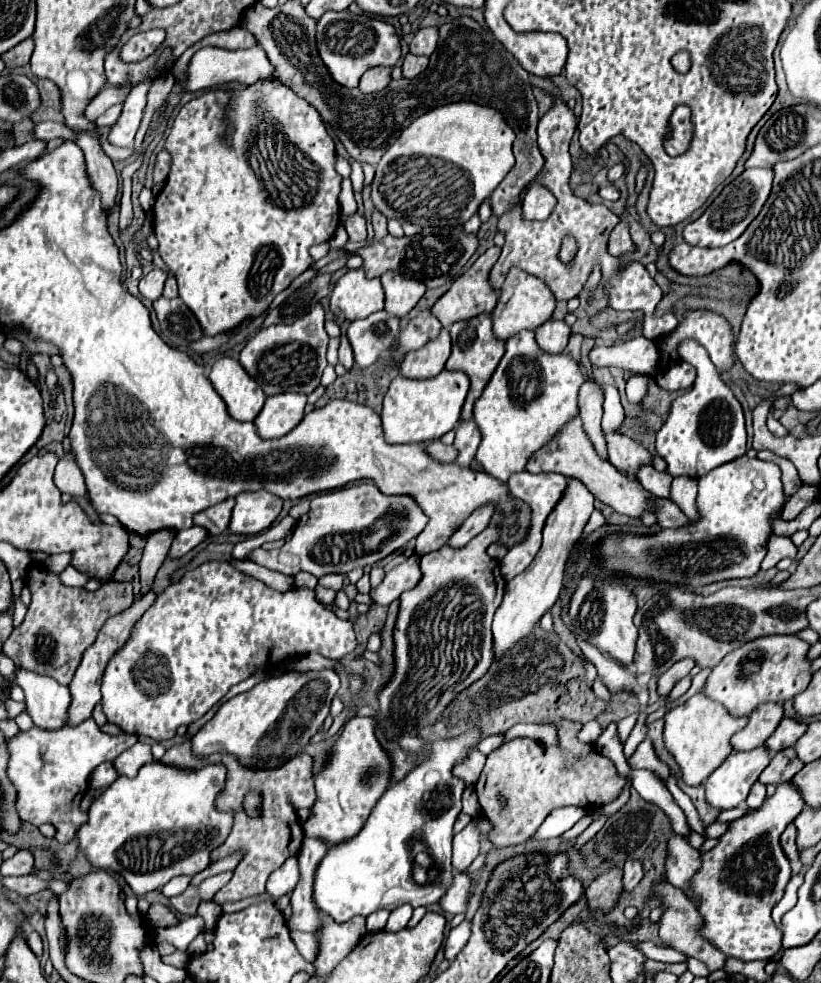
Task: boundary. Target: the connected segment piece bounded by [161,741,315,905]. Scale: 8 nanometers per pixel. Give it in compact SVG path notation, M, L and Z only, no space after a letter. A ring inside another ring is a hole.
M185 741L185 743L179 743L171 749L167 749L161 763L169 765L169 767L193 769L193 771L203 769L213 763L221 763L227 767L225 787L219 793L219 797L215 799L215 807L219 811L233 815L233 827L231 827L225 843L211 851L211 863L215 863L227 855L233 855L235 851L243 851L243 859L233 869L231 881L215 893L215 897L213 897L215 903L223 905L229 901L239 901L239 899L263 893L267 877L273 869L277 869L281 865L281 857L285 861L301 851L301 847L297 845L297 827L299 827L297 825L297 809L301 809L301 807L311 809L311 805L315 803L315 777L312 771L313 757L311 755L299 753L291 761L287 761L287 765L281 765L279 769L267 769L263 773L255 773L253 769L243 769L243 765L239 765L239 761L235 761L235 757L191 757L191 743ZM255 789L261 799L259 815L249 817L245 813L243 803L245 803L245 795Z

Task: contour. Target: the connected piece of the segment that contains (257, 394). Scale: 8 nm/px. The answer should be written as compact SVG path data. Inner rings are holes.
M231 357L215 361L209 379L227 403L229 413L239 421L253 421L265 403L263 389L245 373L243 365Z

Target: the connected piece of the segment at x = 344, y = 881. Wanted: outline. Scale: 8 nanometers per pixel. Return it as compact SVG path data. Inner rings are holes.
M473 727L441 741L427 741L417 735L403 735L399 739L405 753L423 753L423 759L377 801L363 833L359 833L355 841L335 845L335 849L327 851L313 885L313 899L319 911L331 915L335 921L347 921L355 915L367 917L383 907L395 909L403 903L419 907L441 901L453 885L451 839L453 823L461 811L461 793L465 789L463 779L453 775L453 767L467 759L481 737L481 729ZM411 839L423 841L429 849L431 865L427 867L427 879L423 883L415 881L417 861L411 851Z

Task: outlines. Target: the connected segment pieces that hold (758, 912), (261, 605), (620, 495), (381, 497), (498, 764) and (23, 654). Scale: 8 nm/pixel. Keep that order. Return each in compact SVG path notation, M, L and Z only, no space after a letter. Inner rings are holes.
M783 783L759 809L729 821L719 843L701 855L701 869L689 881L691 895L697 899L693 903L703 917L703 927L697 931L727 957L741 961L771 959L781 949L783 931L773 923L771 911L785 893L791 865L779 837L801 811L803 799L799 791L791 783Z
M209 561L187 571L179 581L169 583L155 603L133 625L127 643L111 657L103 673L101 705L109 723L119 725L125 733L147 735L153 739L171 739L179 725L201 719L227 691L249 679L255 671L283 663L291 657L319 653L327 659L343 659L355 649L355 633L349 619L341 619L325 607L313 589L295 587L277 591L251 575L239 573L227 561Z
M579 417L575 421L571 421L571 425L567 425L567 429L563 433L559 433L559 437L555 437L555 441L549 441L547 445L543 445L543 449L539 449L539 453L531 455L531 461L527 463L527 471L531 471L531 473L555 471L565 477L575 477L575 479L583 481L597 499L611 505L617 513L639 517L645 509L651 509L647 505L647 497L651 493L643 491L641 485L633 483L629 477L623 477L621 473L617 473L617 469L609 461L603 461L595 453L589 437L583 433Z
M353 483L353 485L345 485L341 489L327 491L327 493L313 497L311 509L297 521L297 527L295 527L291 539L281 549L265 551L265 549L257 547L251 551L249 559L267 569L285 573L285 575L295 575L299 571L307 571L315 577L323 577L329 573L347 575L349 571L353 571L357 567L373 565L373 563L385 559L389 553L405 547L411 539L415 539L423 531L425 525L427 525L427 515L421 511L421 507L417 505L417 501L413 497L385 495L379 491L379 487L375 483ZM389 511L405 513L405 519L403 519L403 523L397 525L393 535L389 535L375 547L369 533L373 531L375 521ZM353 545L361 547L365 555L351 555Z
M563 721L557 729L559 747L539 747L535 739L517 737L487 755L487 763L475 791L479 795L483 815L487 815L495 825L495 831L491 833L493 845L505 847L527 841L553 809L569 805L597 809L597 805L607 805L623 793L627 779L619 777L615 765L607 757L601 757L591 745L577 741L575 735L581 729L581 723ZM499 795L507 801L505 809L497 803Z
M33 563L27 571L25 587L31 591L31 605L19 627L13 629L3 645L5 655L13 659L19 667L35 671L39 675L49 675L63 685L69 685L83 651L97 639L103 623L131 607L133 587L127 581L107 581L97 591L87 591L85 587L67 587L61 583L59 573L49 571L41 563Z

